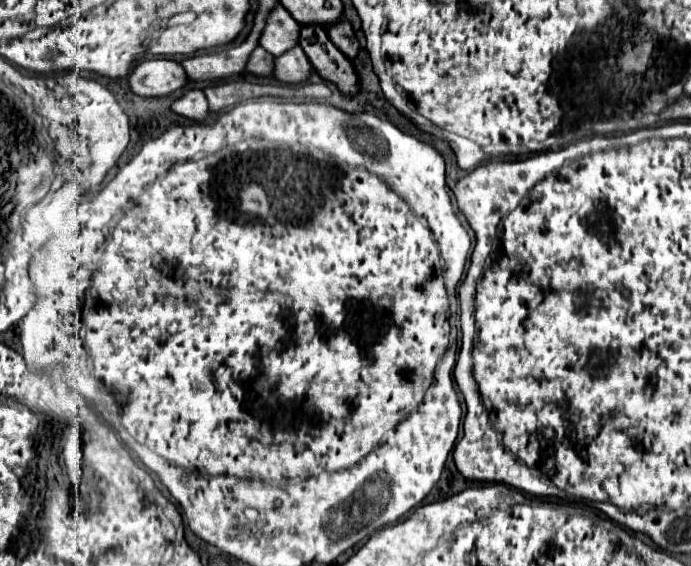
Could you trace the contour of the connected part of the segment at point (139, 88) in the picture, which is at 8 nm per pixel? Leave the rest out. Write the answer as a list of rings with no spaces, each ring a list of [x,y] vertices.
[[[155,56],[139,62],[127,80],[137,96],[165,96],[183,88],[187,76],[183,74],[181,64]]]

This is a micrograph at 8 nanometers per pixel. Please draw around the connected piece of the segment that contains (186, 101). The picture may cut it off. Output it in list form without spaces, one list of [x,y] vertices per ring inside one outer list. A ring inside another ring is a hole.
[[[193,88],[193,90],[183,90],[183,94],[171,104],[171,110],[191,120],[203,120],[209,112],[209,106],[203,92]]]

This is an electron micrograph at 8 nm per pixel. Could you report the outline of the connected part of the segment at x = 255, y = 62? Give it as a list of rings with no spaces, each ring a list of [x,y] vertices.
[[[257,46],[249,56],[247,70],[257,76],[271,76],[271,64],[273,64],[273,56],[265,52],[261,46]]]

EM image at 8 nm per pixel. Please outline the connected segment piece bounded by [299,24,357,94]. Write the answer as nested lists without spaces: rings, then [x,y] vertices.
[[[301,26],[299,44],[323,80],[335,82],[345,94],[357,92],[357,74],[351,60],[347,60],[345,54],[335,48],[323,26]]]

